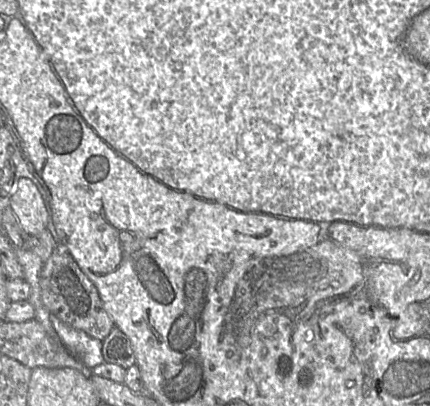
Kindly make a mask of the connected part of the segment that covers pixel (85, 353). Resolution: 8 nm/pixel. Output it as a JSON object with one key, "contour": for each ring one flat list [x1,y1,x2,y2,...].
{"contour":[[50,314,50,321,63,346,87,368,92,370,105,362,102,356,101,340,74,329,53,314]]}

